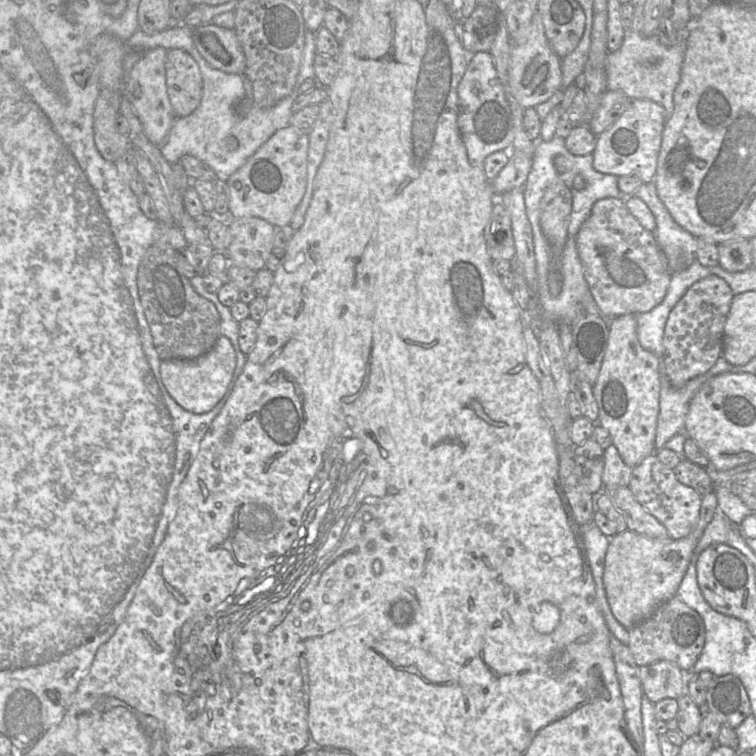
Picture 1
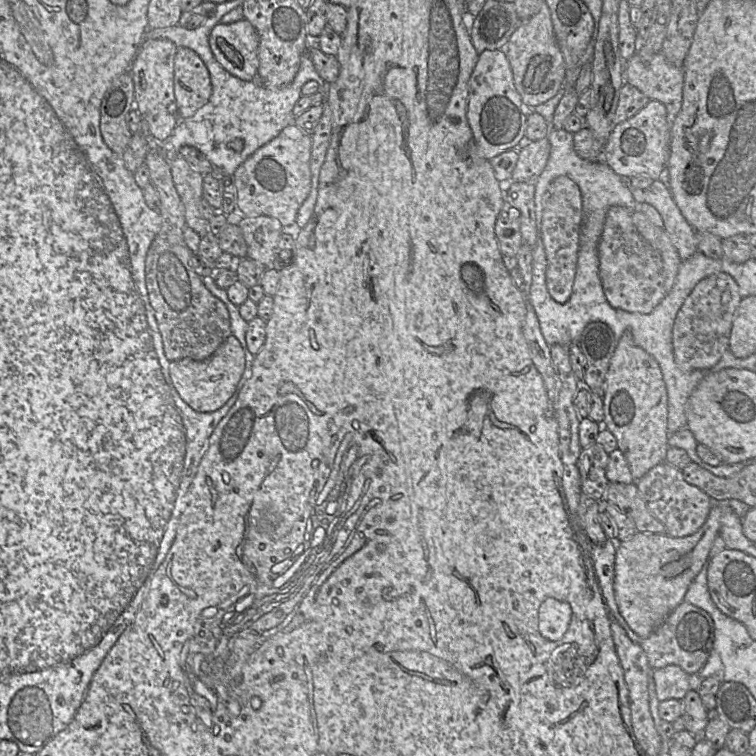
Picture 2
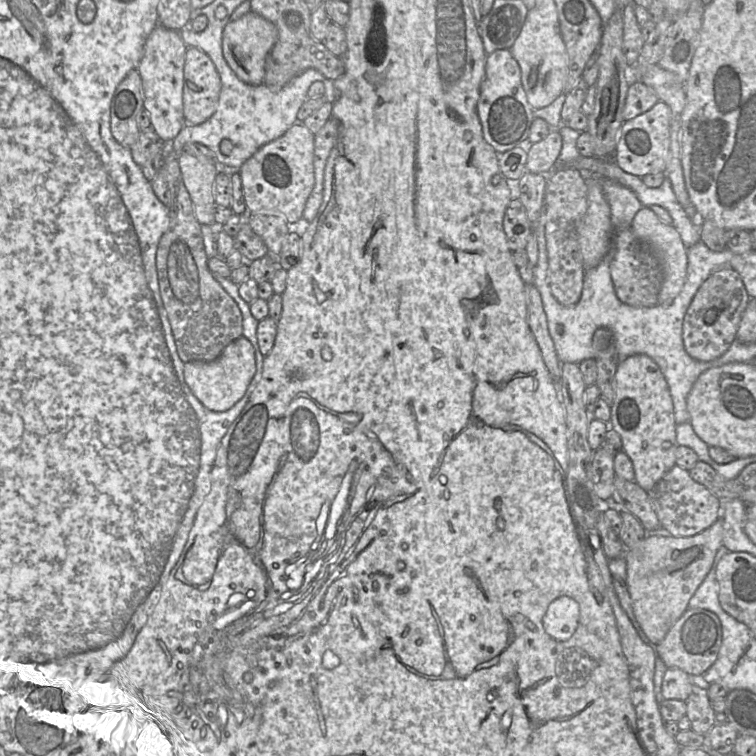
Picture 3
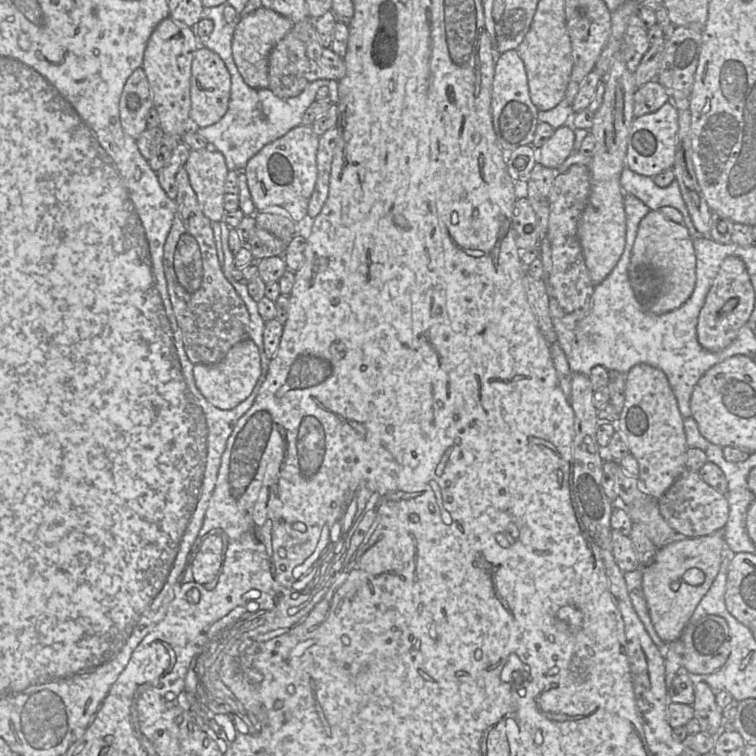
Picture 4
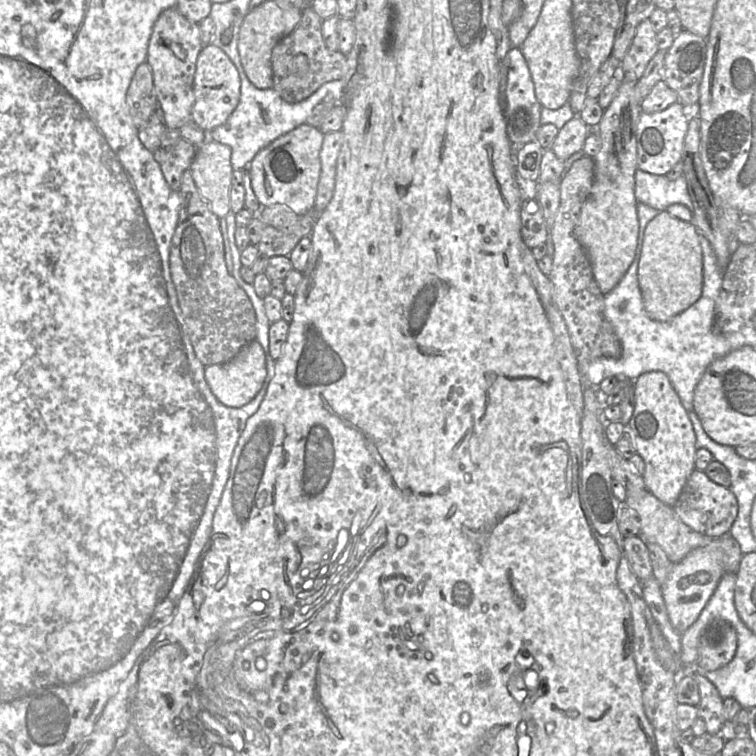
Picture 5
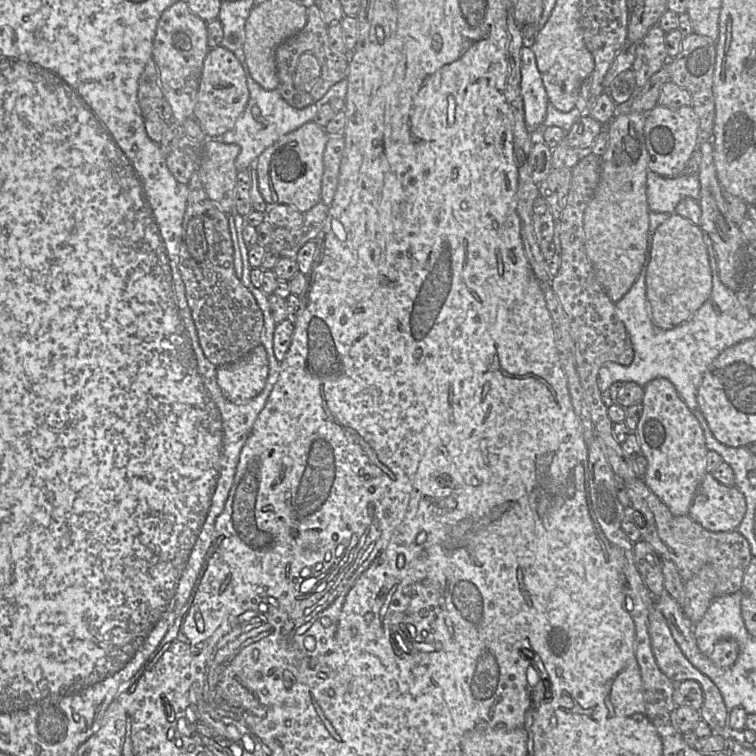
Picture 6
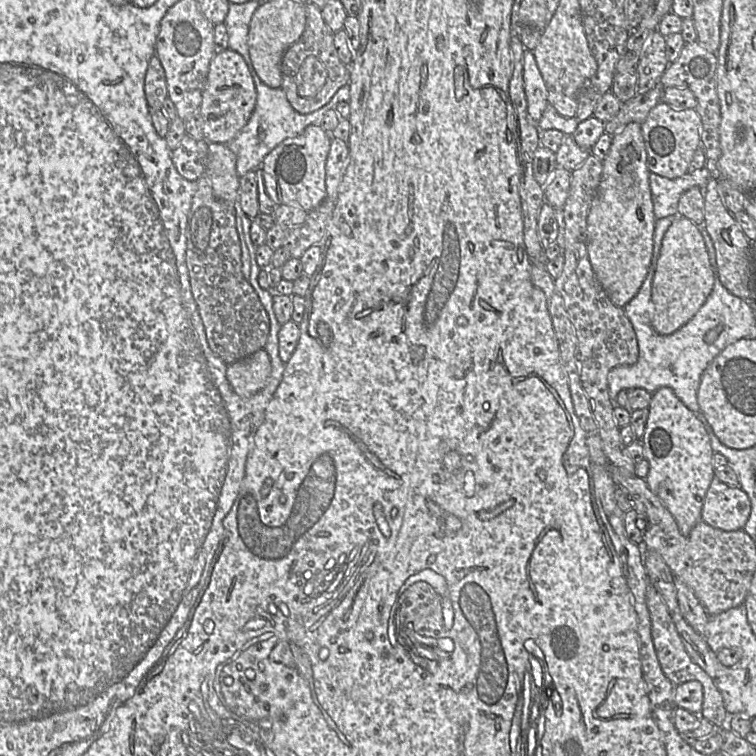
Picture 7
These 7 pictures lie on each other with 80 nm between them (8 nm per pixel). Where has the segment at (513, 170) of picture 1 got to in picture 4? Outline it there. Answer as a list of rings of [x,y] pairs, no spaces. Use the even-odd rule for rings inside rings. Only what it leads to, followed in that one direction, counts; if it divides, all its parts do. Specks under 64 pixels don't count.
[[[565,124],[558,129],[555,129],[553,135],[548,141],[540,148],[535,149],[535,161],[545,167],[557,169],[573,152],[573,146],[575,141],[574,129],[576,127],[570,127]]]

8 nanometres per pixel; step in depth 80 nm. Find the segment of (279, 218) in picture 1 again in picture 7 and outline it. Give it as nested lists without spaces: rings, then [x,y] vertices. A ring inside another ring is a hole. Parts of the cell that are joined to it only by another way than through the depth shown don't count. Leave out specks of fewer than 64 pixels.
[[[313,123],[301,134],[281,142],[263,159],[258,169],[261,169],[265,190],[275,204],[298,205],[308,212],[322,203],[327,197],[325,165],[331,140],[331,132]]]

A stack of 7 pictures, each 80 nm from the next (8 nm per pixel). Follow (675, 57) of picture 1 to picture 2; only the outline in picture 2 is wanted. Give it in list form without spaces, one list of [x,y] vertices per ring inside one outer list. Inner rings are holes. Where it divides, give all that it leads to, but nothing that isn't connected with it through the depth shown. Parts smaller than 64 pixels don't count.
[[[661,52],[651,59],[642,59],[636,53],[626,61],[625,83],[665,105],[670,129],[682,106],[683,69],[667,61]]]

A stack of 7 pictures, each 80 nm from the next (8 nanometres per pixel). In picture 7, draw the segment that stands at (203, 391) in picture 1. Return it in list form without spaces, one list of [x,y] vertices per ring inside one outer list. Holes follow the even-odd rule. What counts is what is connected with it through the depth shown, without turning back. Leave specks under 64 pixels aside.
[[[263,348],[228,364],[226,376],[236,394],[251,397],[266,386],[271,370],[270,356]]]

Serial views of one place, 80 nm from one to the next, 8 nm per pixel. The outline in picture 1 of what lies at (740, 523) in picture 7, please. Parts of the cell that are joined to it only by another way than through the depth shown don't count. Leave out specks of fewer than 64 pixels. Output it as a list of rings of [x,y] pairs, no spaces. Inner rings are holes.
[[[656,454],[647,456],[632,468],[628,487],[643,508],[666,528],[671,539],[679,540],[688,536],[697,525],[702,495],[682,484],[673,469],[663,464]]]

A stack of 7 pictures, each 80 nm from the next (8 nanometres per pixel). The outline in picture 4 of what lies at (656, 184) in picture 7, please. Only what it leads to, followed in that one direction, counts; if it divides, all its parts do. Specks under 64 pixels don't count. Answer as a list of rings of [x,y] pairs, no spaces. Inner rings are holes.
[[[625,167],[621,173],[620,184],[626,194],[632,194],[640,199],[651,210],[671,206],[683,215],[683,225],[688,229],[692,238],[697,237],[687,206],[682,198],[679,183],[674,180],[666,187],[659,187],[652,177],[640,175]]]

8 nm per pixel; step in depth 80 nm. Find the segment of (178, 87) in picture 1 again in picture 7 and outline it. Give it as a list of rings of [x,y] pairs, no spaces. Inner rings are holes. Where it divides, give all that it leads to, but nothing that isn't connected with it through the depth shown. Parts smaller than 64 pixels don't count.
[[[230,48],[215,53],[199,107],[204,139],[209,143],[228,144],[248,123],[256,101],[255,83],[243,56]]]

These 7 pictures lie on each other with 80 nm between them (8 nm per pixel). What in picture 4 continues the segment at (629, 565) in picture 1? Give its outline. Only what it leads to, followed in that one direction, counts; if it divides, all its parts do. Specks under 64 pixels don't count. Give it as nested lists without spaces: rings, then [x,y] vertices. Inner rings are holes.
[[[722,533],[698,538],[679,538],[659,548],[654,561],[649,566],[641,568],[642,591],[648,613],[657,635],[664,643],[679,639],[700,600],[719,573],[726,554],[727,547]],[[691,568],[697,568],[704,573],[705,579],[701,584],[690,585],[683,581],[683,574]]]

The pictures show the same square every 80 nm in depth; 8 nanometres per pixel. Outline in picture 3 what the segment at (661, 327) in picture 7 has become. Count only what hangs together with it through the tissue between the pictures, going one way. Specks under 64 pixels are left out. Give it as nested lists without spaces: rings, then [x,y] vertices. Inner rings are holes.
[[[642,207],[635,215],[632,230],[636,237],[647,243],[658,255],[662,265],[662,287],[658,295],[657,305],[669,305],[681,292],[686,278],[688,265],[688,249],[683,244],[680,234],[673,225],[664,224],[649,208]]]

